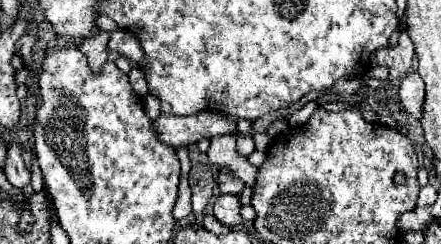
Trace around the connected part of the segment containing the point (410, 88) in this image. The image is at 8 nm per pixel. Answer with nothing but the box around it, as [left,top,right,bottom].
[400,71,424,119]

